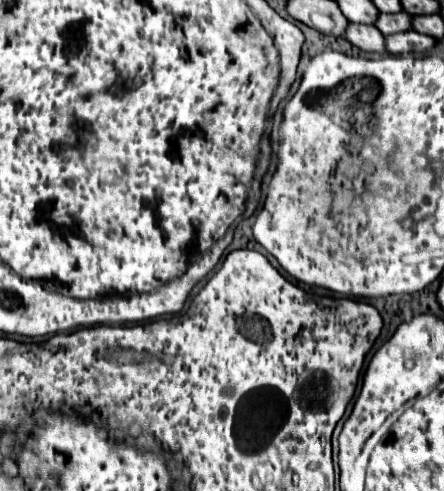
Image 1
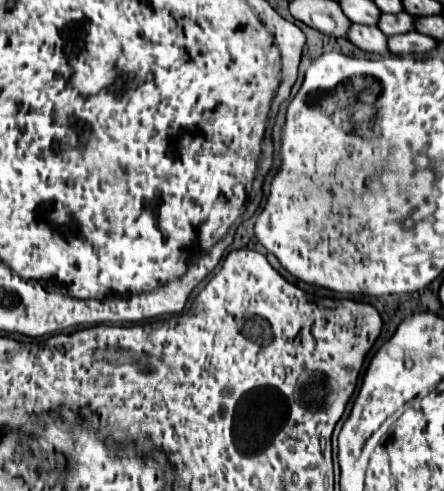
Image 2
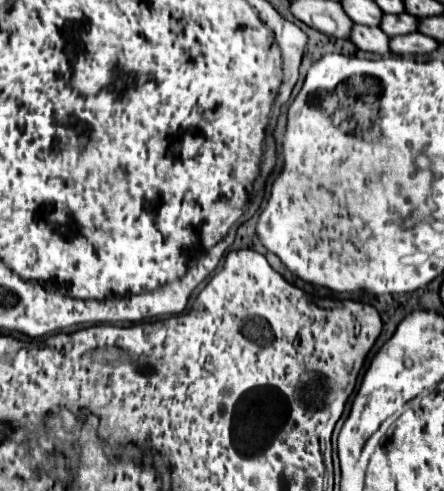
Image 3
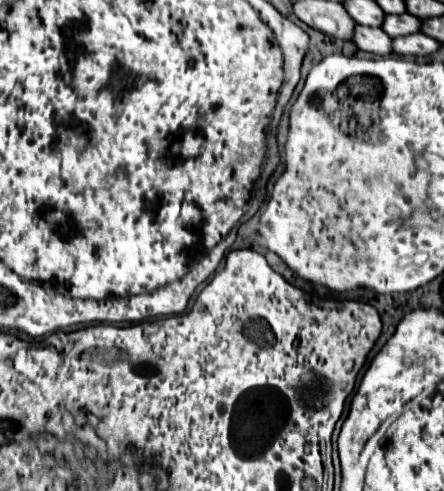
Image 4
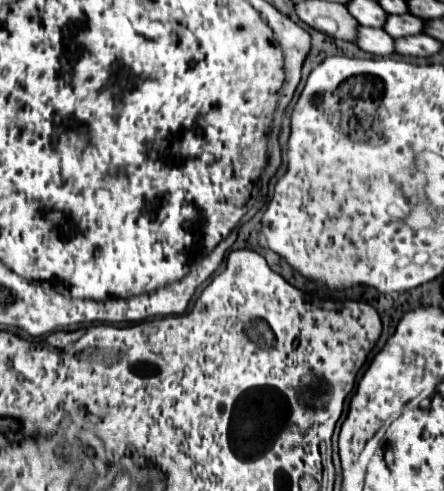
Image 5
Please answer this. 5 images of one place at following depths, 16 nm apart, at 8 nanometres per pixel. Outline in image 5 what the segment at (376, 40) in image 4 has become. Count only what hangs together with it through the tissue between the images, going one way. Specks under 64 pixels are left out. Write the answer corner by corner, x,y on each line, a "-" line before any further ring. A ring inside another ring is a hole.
358,28
358,46
376,56
392,56
396,54
394,38
380,28

